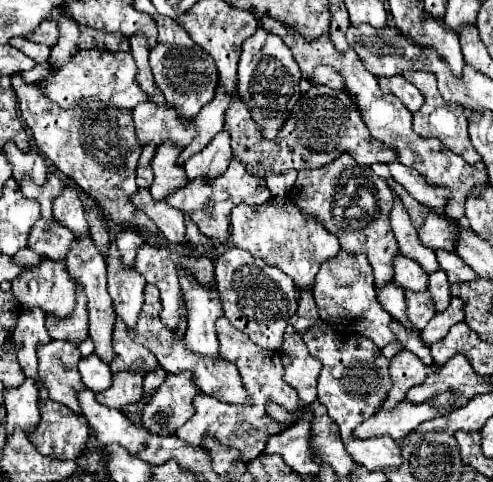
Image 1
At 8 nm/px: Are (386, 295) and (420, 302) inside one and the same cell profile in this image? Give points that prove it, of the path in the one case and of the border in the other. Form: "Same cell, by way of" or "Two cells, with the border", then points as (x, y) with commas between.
Two cells, with the border (405, 291), (405, 302), (407, 305), (406, 313), (408, 319), (412, 322), (413, 328)

